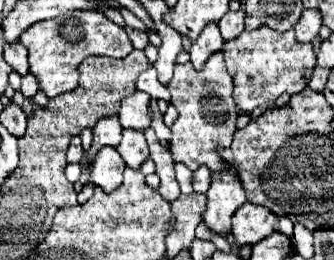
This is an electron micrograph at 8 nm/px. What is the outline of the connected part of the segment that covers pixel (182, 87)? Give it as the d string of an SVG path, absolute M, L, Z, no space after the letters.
M220 51L214 53L202 71L196 71L190 65L190 61L184 65L176 65L168 91L172 95L172 105L180 113L176 123L170 127L172 129L170 153L174 161L184 163L192 171L196 171L200 165L206 165L214 173L228 169L226 161L218 155L218 149L232 145L238 109L232 99L232 77L226 71L222 53Z

